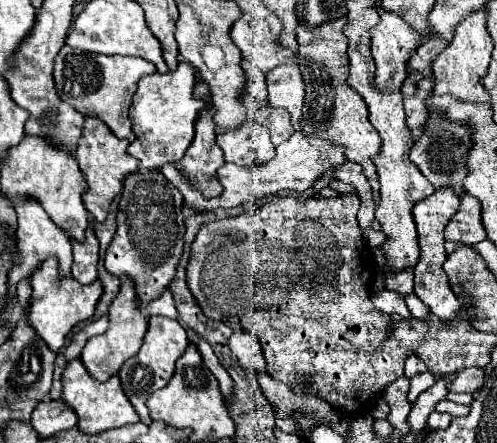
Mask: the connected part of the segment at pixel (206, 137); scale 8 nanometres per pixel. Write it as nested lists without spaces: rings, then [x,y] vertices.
[[[196,70],[196,88],[194,88],[194,96],[204,100],[206,102],[206,108],[200,112],[198,120],[196,120],[196,136],[194,136],[194,142],[190,144],[190,148],[186,150],[186,156],[176,162],[178,168],[182,170],[182,174],[192,182],[194,188],[198,188],[206,198],[210,196],[218,196],[222,192],[222,186],[218,184],[218,180],[214,178],[216,176],[216,170],[224,164],[224,156],[222,156],[222,150],[218,148],[216,144],[216,128],[214,128],[214,104],[212,104],[212,96],[210,96],[210,86],[206,82],[202,82],[202,76],[200,72]]]

